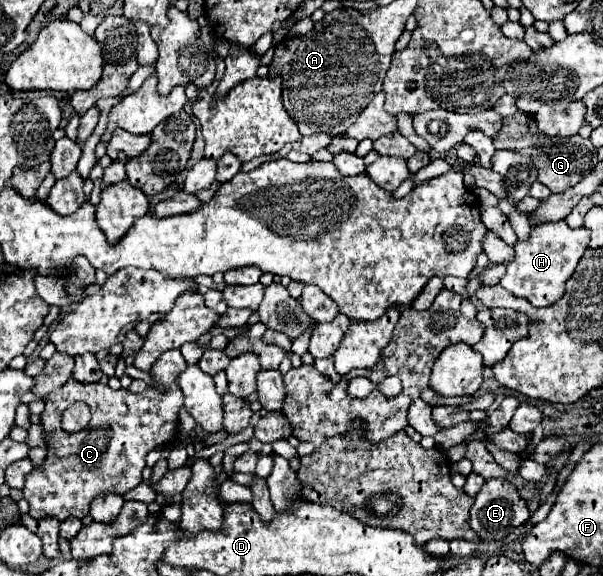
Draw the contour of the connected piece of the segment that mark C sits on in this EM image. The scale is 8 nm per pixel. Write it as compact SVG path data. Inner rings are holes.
M179 349L163 353L153 365L151 375L155 381L169 387L167 393L159 393L153 387L147 387L143 393L131 393L125 389L113 391L103 383L79 385L75 379L69 379L63 387L51 391L43 399L45 409L41 413L41 427L47 431L47 459L41 467L27 473L23 487L23 497L31 507L29 515L33 519L57 517L59 521L65 521L67 517L83 519L97 495L125 495L135 489L143 481L141 471L147 453L171 443L177 435L183 393L179 393L179 387L175 385L175 373L185 367L187 363ZM77 401L91 407L91 423L79 433L65 433L61 429L61 413L67 405Z

